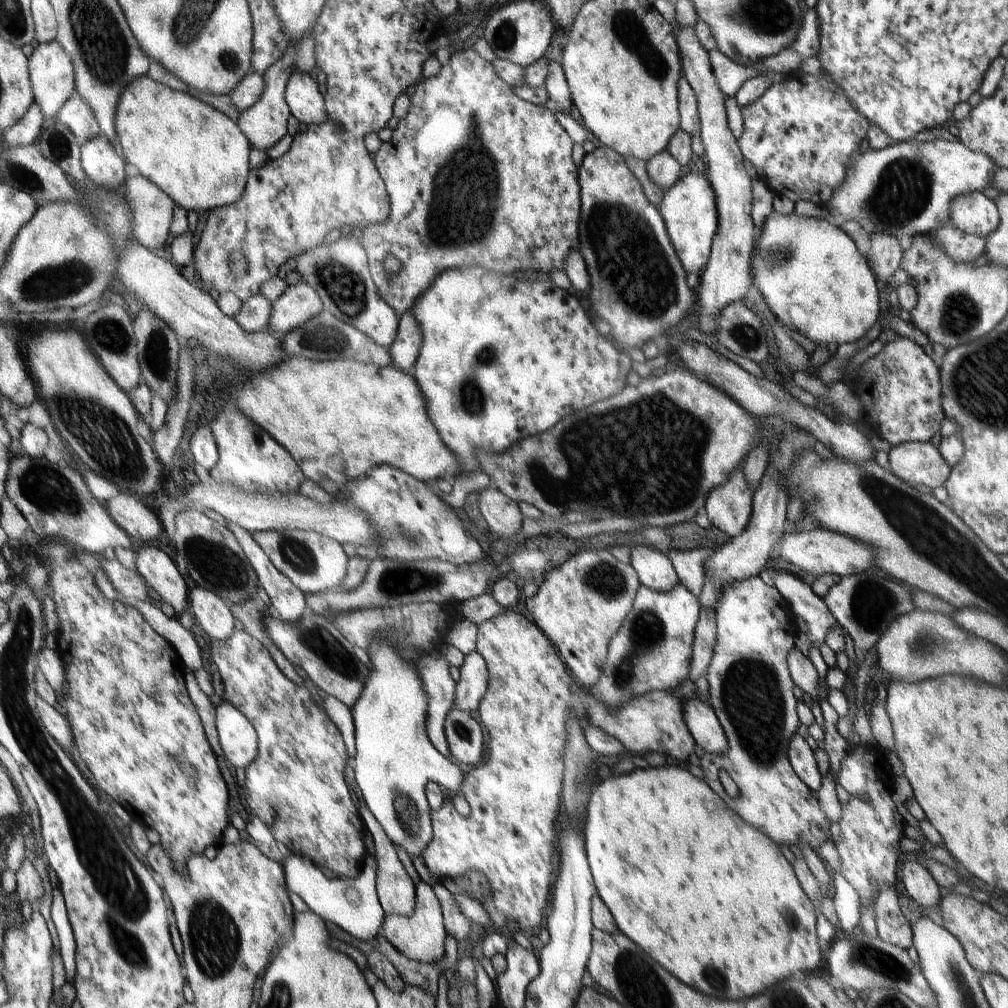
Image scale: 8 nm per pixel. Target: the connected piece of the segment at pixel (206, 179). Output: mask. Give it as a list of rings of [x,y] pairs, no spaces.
[[[140,76],[128,82],[120,94],[114,124],[125,162],[133,164],[138,174],[159,186],[176,205],[187,211],[209,212],[212,208],[240,200],[251,169],[248,156],[252,146],[237,123],[226,114],[188,93],[168,88],[148,76]]]

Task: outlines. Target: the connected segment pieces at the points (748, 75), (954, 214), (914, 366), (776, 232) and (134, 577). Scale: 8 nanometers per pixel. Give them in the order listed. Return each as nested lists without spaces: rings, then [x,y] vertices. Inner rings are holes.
[[[718,49],[708,51],[709,59],[712,65],[712,72],[716,77],[717,84],[727,97],[736,96],[736,93],[746,80],[758,78],[758,76],[766,76],[770,74],[770,70],[758,70],[758,68],[742,66],[730,60],[722,51]]]
[[[976,191],[950,201],[950,221],[965,233],[986,238],[1000,224],[999,210],[993,200]]]
[[[900,337],[899,340],[888,342],[873,358],[863,362],[862,370],[858,374],[854,394],[862,405],[863,421],[871,425],[873,433],[882,434],[892,447],[909,442],[930,443],[934,434],[940,429],[940,420],[944,417],[942,406],[942,385],[939,367],[926,354],[923,347],[913,340]]]
[[[773,209],[764,222],[760,238],[754,240],[752,248],[752,286],[762,294],[768,310],[779,321],[786,321],[793,330],[806,338],[817,344],[856,343],[878,322],[880,306],[876,277],[852,238],[839,226],[825,219],[798,216],[796,213],[782,215]]]
[[[97,557],[102,572],[107,575],[108,580],[114,588],[121,592],[124,598],[135,598],[142,602],[148,602],[148,585],[143,578],[130,569],[124,568],[118,560],[106,560],[104,557]]]

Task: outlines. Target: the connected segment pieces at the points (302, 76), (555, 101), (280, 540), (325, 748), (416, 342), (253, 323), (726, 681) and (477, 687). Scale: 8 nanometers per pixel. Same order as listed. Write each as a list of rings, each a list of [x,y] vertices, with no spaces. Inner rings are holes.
[[[292,72],[285,88],[285,101],[294,118],[307,126],[322,124],[328,118],[314,73]]]
[[[548,60],[548,76],[544,83],[544,88],[548,92],[548,102],[544,106],[554,114],[562,112],[570,115],[570,108],[572,106],[572,98],[568,88],[562,65],[554,60]]]
[[[284,529],[278,532],[254,531],[251,534],[264,554],[272,561],[272,564],[303,593],[314,594],[342,588],[342,582],[351,558],[346,556],[342,545],[333,538],[328,538],[328,536],[314,531],[298,529]]]
[[[235,629],[232,636],[225,641],[211,639],[210,652],[212,653],[212,660],[218,668],[224,684],[224,695],[222,699],[224,701],[228,701],[232,706],[235,706],[236,710],[239,710],[252,723],[254,730],[257,732],[257,740],[259,741],[258,758],[256,758],[250,766],[245,768],[245,787],[240,787],[242,788],[240,791],[244,794],[245,800],[249,806],[248,811],[250,813],[252,810],[254,810],[254,812],[258,812],[261,808],[267,809],[268,806],[270,806],[274,812],[280,812],[280,814],[278,814],[280,822],[276,822],[276,826],[290,826],[288,830],[290,830],[292,834],[300,834],[302,838],[310,838],[310,840],[314,840],[314,842],[320,842],[320,844],[318,844],[318,850],[324,850],[326,854],[330,854],[332,850],[336,850],[336,852],[332,852],[330,856],[326,856],[326,858],[324,858],[324,864],[332,870],[338,880],[342,880],[343,878],[356,878],[356,876],[361,873],[361,869],[365,862],[365,856],[368,854],[366,846],[364,846],[366,828],[360,818],[359,810],[352,801],[350,789],[348,788],[346,781],[344,781],[344,768],[346,768],[347,764],[351,764],[352,761],[349,760],[350,754],[348,754],[348,750],[346,750],[346,744],[344,744],[344,740],[342,740],[342,734],[338,732],[336,725],[332,720],[330,720],[330,718],[328,718],[326,711],[318,706],[306,687],[296,686],[294,682],[289,678],[286,678],[278,666],[276,666],[276,663],[272,660],[268,650],[266,650],[266,648],[264,648],[256,638],[251,634],[248,634],[245,630]]]
[[[407,310],[399,314],[396,340],[389,346],[392,366],[405,373],[412,373],[418,354],[420,354],[420,346],[422,346],[420,326],[414,320],[412,310]]]
[[[260,293],[242,302],[240,312],[233,319],[245,331],[255,333],[269,329],[270,316],[272,303]]]
[[[751,576],[750,578],[744,578],[744,580],[734,580],[732,584],[728,584],[728,586],[724,586],[724,590],[720,592],[720,598],[718,598],[718,602],[716,602],[716,610],[714,610],[716,620],[717,620],[717,636],[716,646],[714,647],[714,652],[712,653],[711,663],[708,667],[708,672],[706,672],[704,676],[704,683],[706,684],[706,690],[708,691],[708,703],[710,708],[714,710],[716,713],[716,718],[718,722],[720,722],[720,726],[722,726],[722,730],[724,730],[724,734],[726,734],[726,740],[728,740],[728,754],[724,754],[724,756],[720,758],[720,754],[716,755],[711,753],[704,753],[702,758],[699,758],[696,763],[697,766],[700,766],[704,773],[704,782],[726,802],[726,806],[728,808],[732,808],[732,810],[736,811],[738,816],[741,816],[746,822],[750,823],[750,826],[754,826],[763,832],[772,840],[772,842],[776,842],[776,844],[786,846],[789,850],[792,845],[795,845],[797,848],[800,848],[800,842],[804,842],[804,844],[808,844],[808,846],[812,846],[812,850],[817,850],[820,846],[828,841],[827,831],[830,828],[830,822],[822,811],[820,805],[817,802],[817,798],[815,795],[812,795],[812,791],[798,778],[796,772],[792,768],[790,761],[788,760],[788,743],[790,742],[790,738],[796,734],[798,730],[798,726],[800,725],[800,720],[798,719],[798,714],[796,714],[796,706],[798,700],[794,697],[793,688],[796,686],[794,681],[792,680],[789,670],[788,670],[788,654],[796,648],[794,645],[794,638],[797,634],[797,626],[794,624],[794,614],[790,606],[788,606],[788,602],[784,600],[783,595],[780,594],[779,590],[776,587],[770,586],[762,581],[756,576]],[[720,770],[725,770],[730,778],[734,780],[736,786],[738,786],[738,799],[734,799],[730,797],[722,784],[720,783],[720,779],[718,778],[720,774]]]
[[[474,650],[464,658],[460,679],[456,683],[455,706],[464,712],[478,710],[479,701],[484,698],[488,684],[488,668],[482,655]]]

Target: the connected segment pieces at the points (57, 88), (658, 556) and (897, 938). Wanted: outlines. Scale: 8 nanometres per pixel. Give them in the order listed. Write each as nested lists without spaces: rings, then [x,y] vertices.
[[[56,40],[40,43],[28,59],[28,70],[33,100],[36,100],[36,104],[42,110],[42,116],[50,118],[50,120],[57,119],[58,110],[64,106],[64,102],[76,90],[74,66],[72,66],[72,60],[68,56],[68,52],[64,52],[64,48]]]
[[[631,546],[631,565],[640,584],[656,592],[668,592],[679,584],[671,560],[650,546]]]
[[[882,886],[874,904],[875,922],[879,937],[901,949],[908,950],[913,946],[913,934],[910,923],[904,917],[895,886]]]

